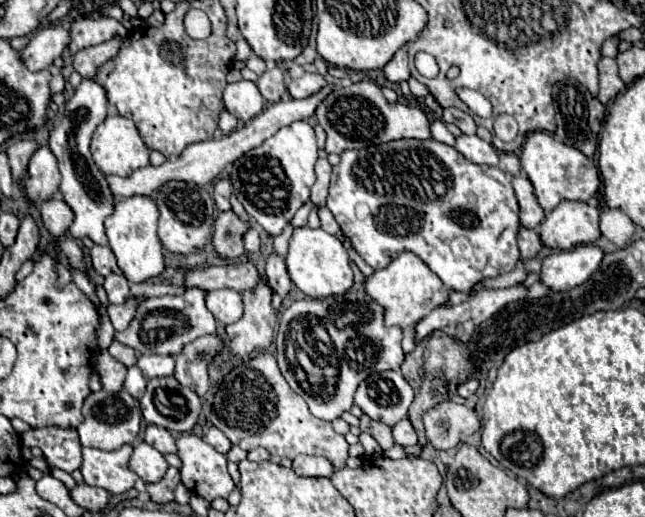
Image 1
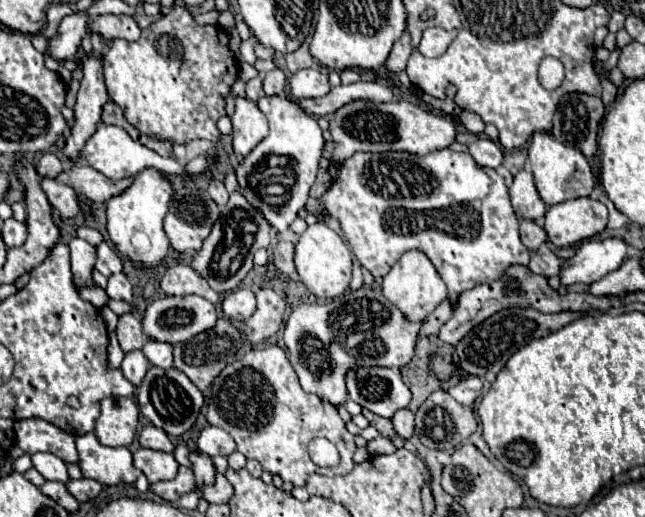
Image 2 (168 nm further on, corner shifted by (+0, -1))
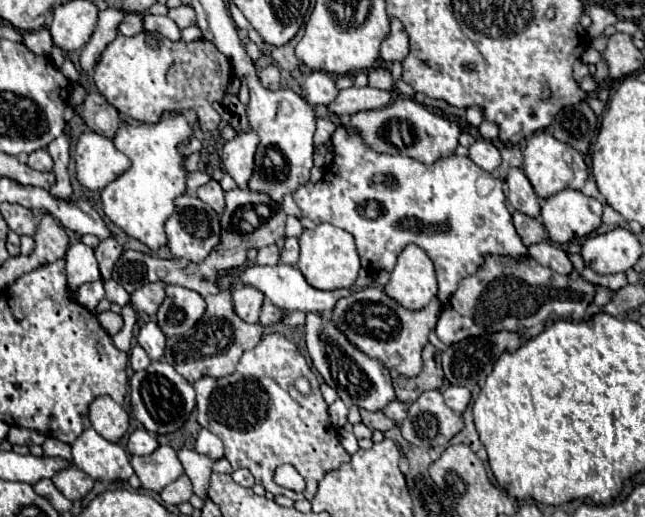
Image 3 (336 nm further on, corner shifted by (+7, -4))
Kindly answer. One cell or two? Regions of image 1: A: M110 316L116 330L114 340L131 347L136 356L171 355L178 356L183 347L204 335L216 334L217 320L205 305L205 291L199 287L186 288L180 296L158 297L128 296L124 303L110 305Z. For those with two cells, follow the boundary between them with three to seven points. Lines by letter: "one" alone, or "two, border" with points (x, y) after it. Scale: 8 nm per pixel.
A: two, border (143, 299), (126, 328), (116, 332)

